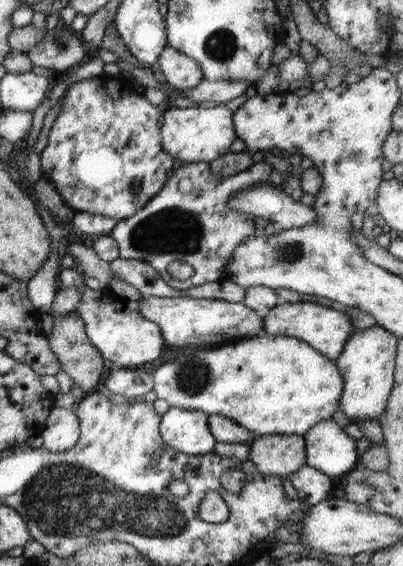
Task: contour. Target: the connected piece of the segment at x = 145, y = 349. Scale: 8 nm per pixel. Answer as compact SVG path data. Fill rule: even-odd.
M60 268L58 278L63 287L78 287L82 291L80 304L76 310L85 322L86 335L100 355L118 368L135 369L136 366L156 360L166 344L162 331L155 322L151 322L138 312L138 302L118 298L106 288L90 289L77 268Z

